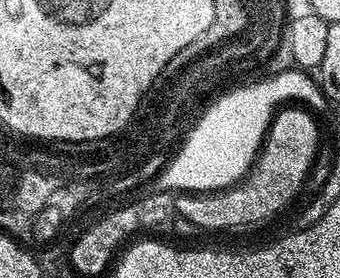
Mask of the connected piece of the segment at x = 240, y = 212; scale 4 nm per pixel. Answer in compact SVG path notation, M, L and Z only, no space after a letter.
M304 107L281 108L264 134L264 144L256 154L252 168L227 189L209 191L204 197L196 194L181 197L177 214L200 229L240 229L243 225L260 225L278 216L295 199L316 161L320 129L311 116L315 117Z

